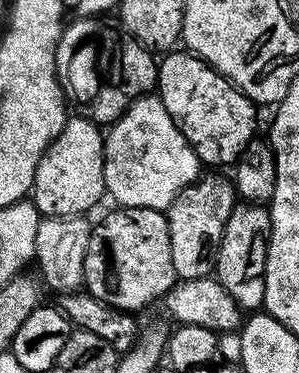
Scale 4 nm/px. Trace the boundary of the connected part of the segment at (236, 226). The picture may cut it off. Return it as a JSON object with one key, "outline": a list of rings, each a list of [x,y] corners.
{"outline":[[[237,203],[226,219],[222,243],[216,252],[214,276],[244,311],[256,311],[264,304],[264,268],[268,258],[268,237],[272,214],[260,203]]]}

